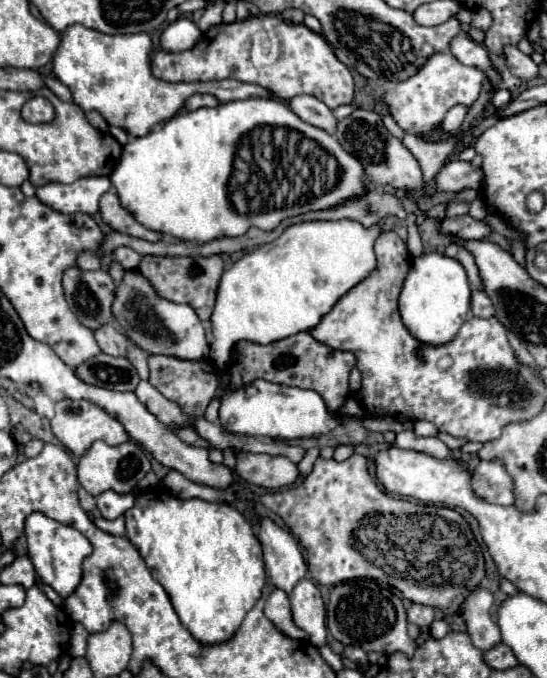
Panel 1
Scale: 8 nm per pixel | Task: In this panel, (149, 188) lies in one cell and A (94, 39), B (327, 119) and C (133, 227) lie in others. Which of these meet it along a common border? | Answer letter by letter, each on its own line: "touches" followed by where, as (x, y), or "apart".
A: touches (157, 126)
B: touches (298, 115)
C: touches (133, 215)

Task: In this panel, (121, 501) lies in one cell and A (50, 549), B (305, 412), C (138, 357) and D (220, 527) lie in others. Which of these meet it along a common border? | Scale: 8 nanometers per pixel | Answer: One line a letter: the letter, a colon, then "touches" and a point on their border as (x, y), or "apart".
A: apart
B: apart
C: apart
D: touches (131, 505)

